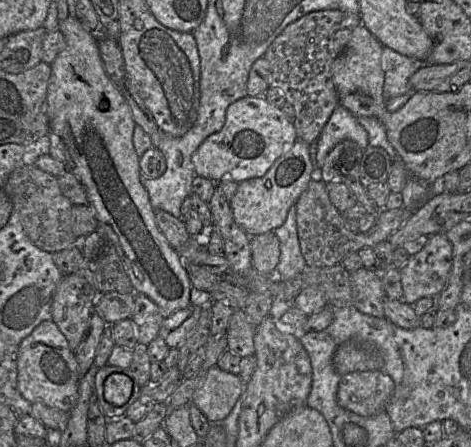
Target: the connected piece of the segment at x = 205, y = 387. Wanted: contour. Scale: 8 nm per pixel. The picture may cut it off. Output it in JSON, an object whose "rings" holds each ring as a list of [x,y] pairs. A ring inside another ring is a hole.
{"rings":[[[215,365],[209,369],[204,382],[194,392],[191,402],[211,424],[221,422],[241,397],[245,385],[238,374],[232,374]]]}

